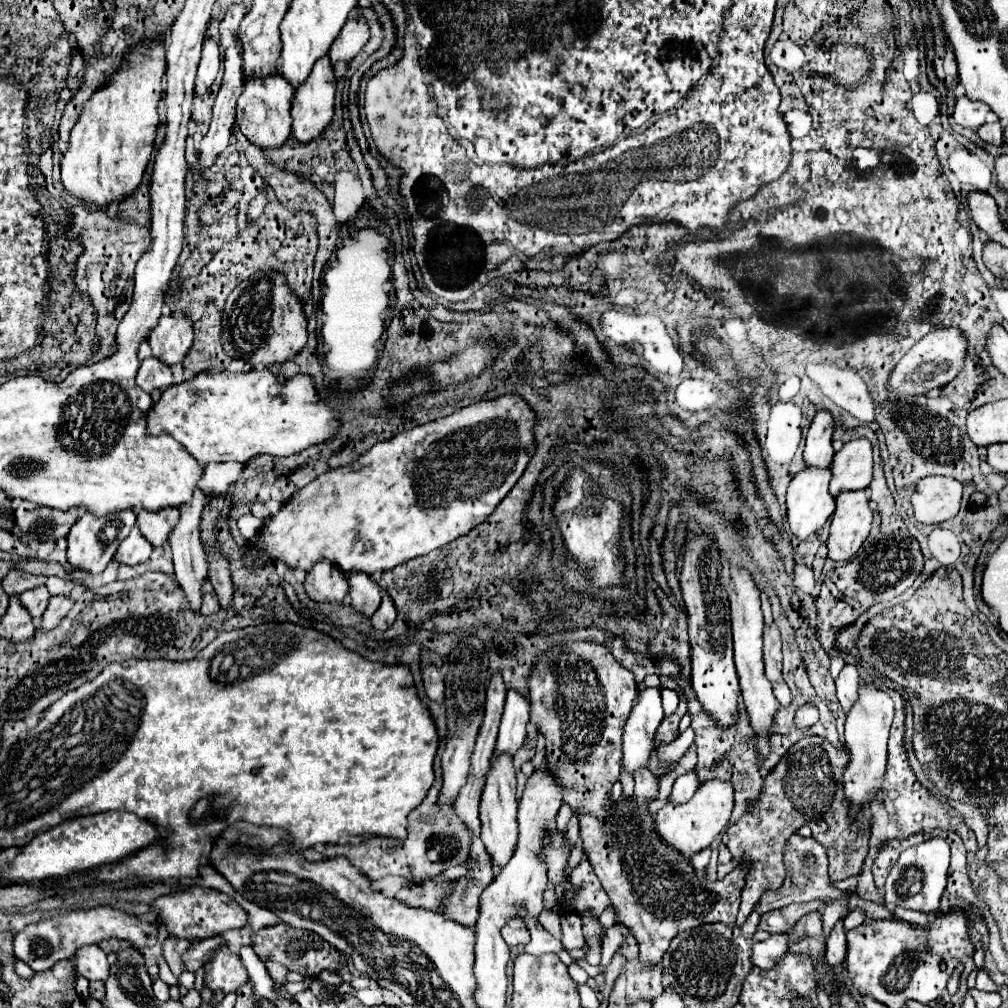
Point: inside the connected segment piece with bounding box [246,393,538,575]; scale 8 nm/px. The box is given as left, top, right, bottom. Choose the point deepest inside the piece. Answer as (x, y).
(420, 490)

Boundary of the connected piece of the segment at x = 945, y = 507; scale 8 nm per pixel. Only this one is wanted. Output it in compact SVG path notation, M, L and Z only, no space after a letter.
M924 477L914 495L914 515L924 525L938 525L956 517L962 499L962 483L952 477Z

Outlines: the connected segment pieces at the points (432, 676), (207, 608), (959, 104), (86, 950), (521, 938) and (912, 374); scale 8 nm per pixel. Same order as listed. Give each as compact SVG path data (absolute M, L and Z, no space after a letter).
M428 665L422 673L422 679L424 679L424 687L426 687L426 695L432 699L432 701L438 701L442 703L444 701L444 679L442 679L442 673L438 667L434 665Z
M204 579L202 607L200 607L200 611L202 611L202 613L216 613L218 607L220 607L220 603L218 603L218 597L216 597L216 593L214 593L214 587L210 585L208 579Z
M962 95L962 97L956 99L954 121L956 121L960 127L968 127L968 129L976 131L976 129L984 123L988 111L990 111L988 105L980 103L980 101L972 101L972 99L968 99L966 95Z
M98 945L80 947L80 951L76 951L76 955L74 955L74 961L76 961L78 975L84 975L88 981L94 981L94 979L106 981L108 979L106 953Z
M510 919L502 927L502 937L510 947L518 947L518 945L526 945L530 941L530 931L526 929L522 919Z
M946 327L928 333L922 341L918 341L894 367L890 377L890 391L892 393L926 393L934 387L950 383L964 367L968 353L968 341L960 327Z

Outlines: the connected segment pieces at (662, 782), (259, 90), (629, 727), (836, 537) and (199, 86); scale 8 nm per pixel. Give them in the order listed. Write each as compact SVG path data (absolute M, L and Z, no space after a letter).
M668 773L664 777L658 779L658 799L664 799L664 795L670 795L672 793L672 785L676 781L676 773Z
M268 75L268 79L246 79L244 91L238 99L236 123L240 131L258 147L282 147L292 133L290 103L294 87L282 75Z
M646 687L638 693L636 703L632 707L632 715L624 725L624 767L634 775L636 769L646 767L652 745L654 733L664 719L662 709L662 693L658 687Z
M846 491L836 497L836 511L828 537L828 557L832 561L850 559L864 543L872 525L870 497L866 491Z
M206 37L202 45L202 59L198 63L198 73L196 73L196 95L204 95L210 89L210 85L218 75L218 65L220 65L218 45L212 37Z

